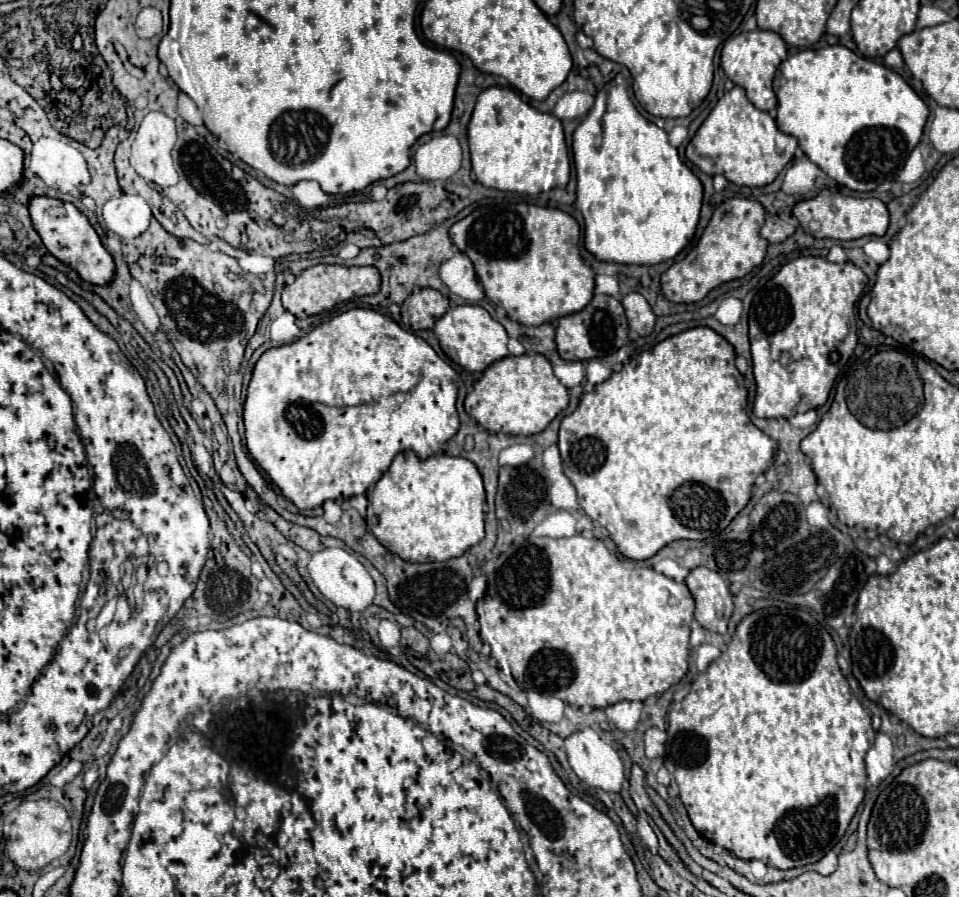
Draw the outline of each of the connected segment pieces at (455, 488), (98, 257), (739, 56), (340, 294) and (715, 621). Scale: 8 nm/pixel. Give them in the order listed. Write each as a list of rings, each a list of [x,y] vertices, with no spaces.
[[[412,451],[400,453],[367,498],[368,529],[404,561],[448,561],[484,539],[484,485],[476,465],[464,457],[432,455],[420,461]]]
[[[30,197],[28,203],[32,227],[42,237],[46,249],[60,261],[66,261],[84,281],[104,285],[112,279],[112,255],[102,247],[90,221],[72,205],[52,197]]]
[[[756,29],[756,31],[750,31],[750,33],[740,33],[732,39],[728,39],[720,51],[720,63],[722,63],[722,69],[726,73],[726,77],[744,87],[750,103],[760,109],[760,111],[772,111],[776,109],[776,95],[772,91],[772,79],[776,75],[776,69],[778,65],[786,59],[786,43],[784,39],[774,33],[774,31],[762,31],[762,29]]]
[[[314,265],[302,271],[292,285],[286,285],[282,291],[282,305],[296,317],[318,315],[332,309],[336,303],[348,301],[352,297],[374,295],[380,289],[380,271],[372,265],[368,267],[344,267],[344,265]]]
[[[696,567],[686,577],[686,585],[696,601],[696,621],[712,631],[726,633],[732,615],[732,593],[728,583],[708,567]]]

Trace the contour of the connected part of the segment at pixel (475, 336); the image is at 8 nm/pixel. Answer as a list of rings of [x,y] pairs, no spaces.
[[[458,305],[454,309],[448,309],[436,321],[434,333],[446,357],[464,367],[466,371],[484,371],[494,361],[508,357],[508,335],[504,327],[496,319],[492,319],[484,307],[478,305]]]

